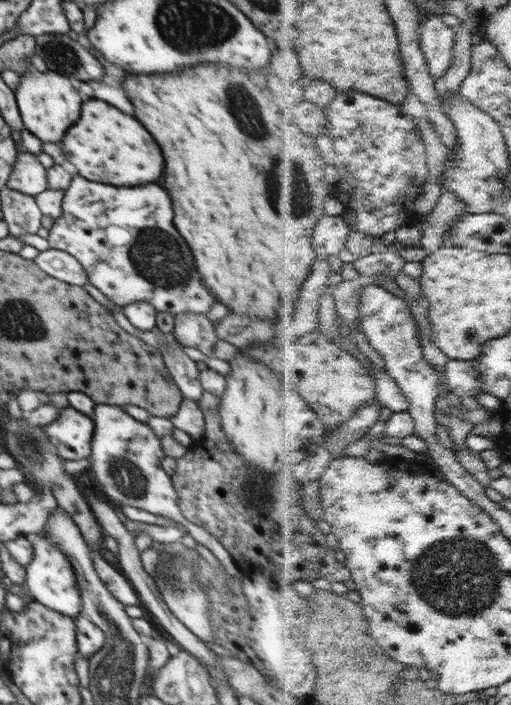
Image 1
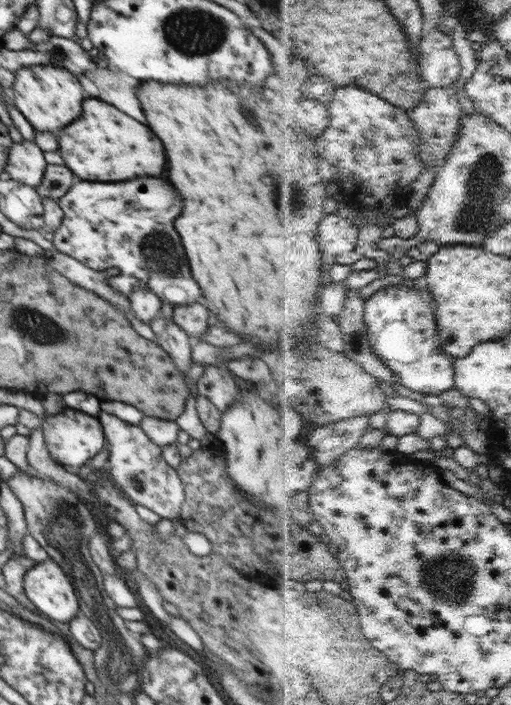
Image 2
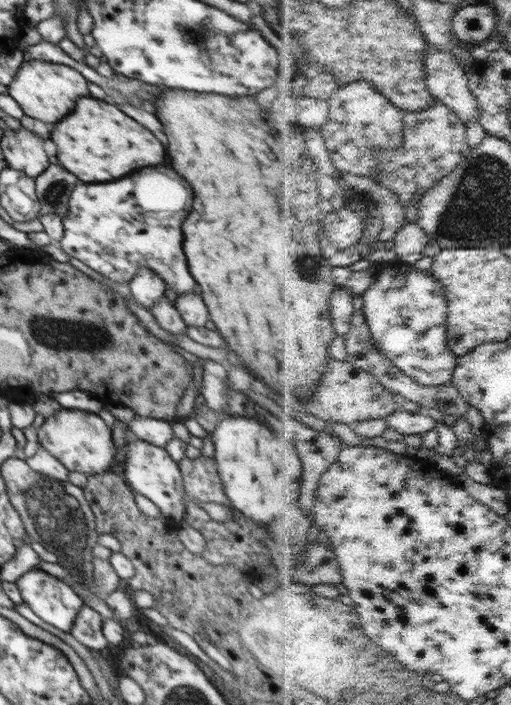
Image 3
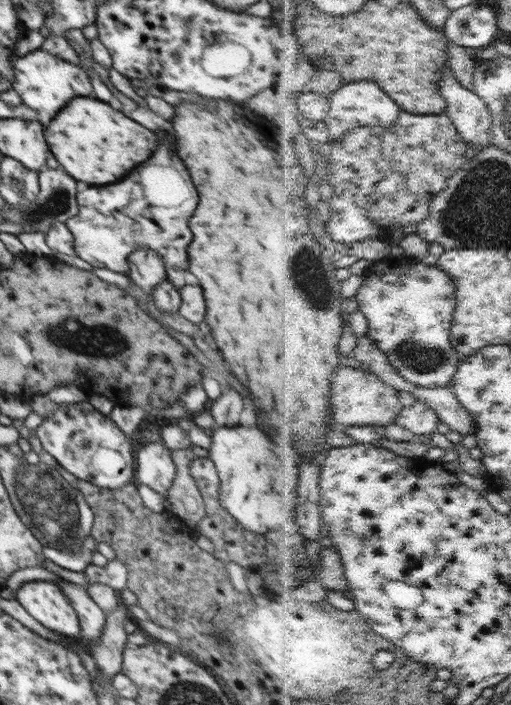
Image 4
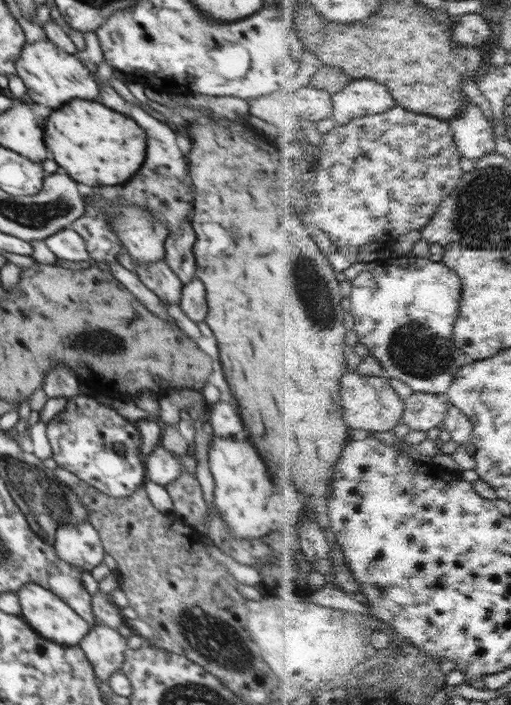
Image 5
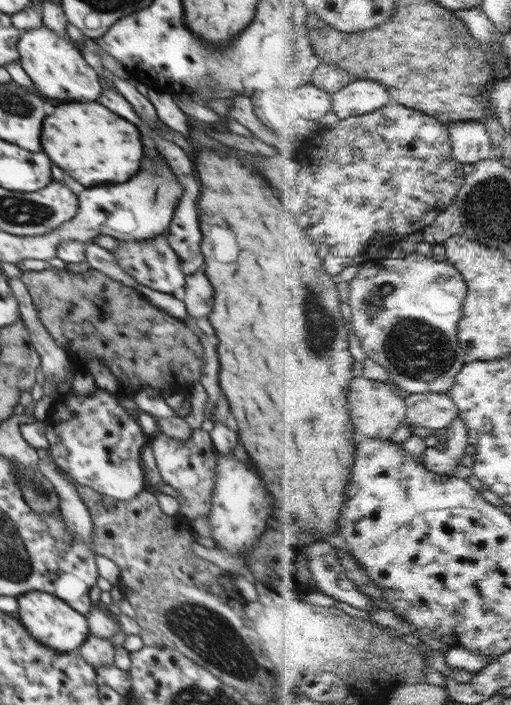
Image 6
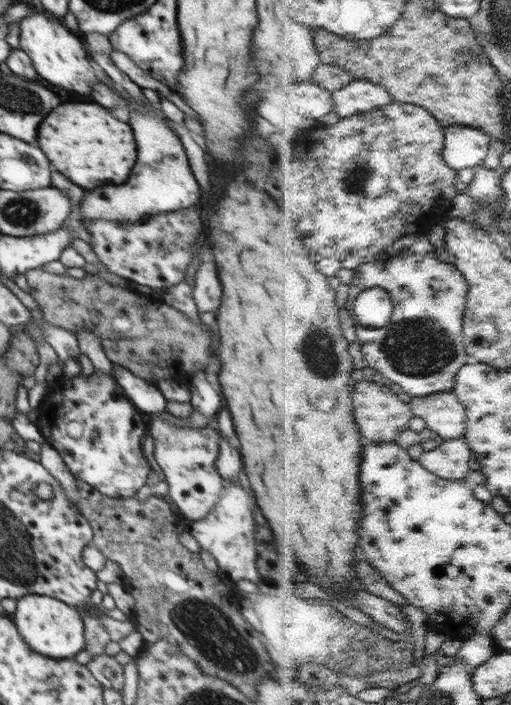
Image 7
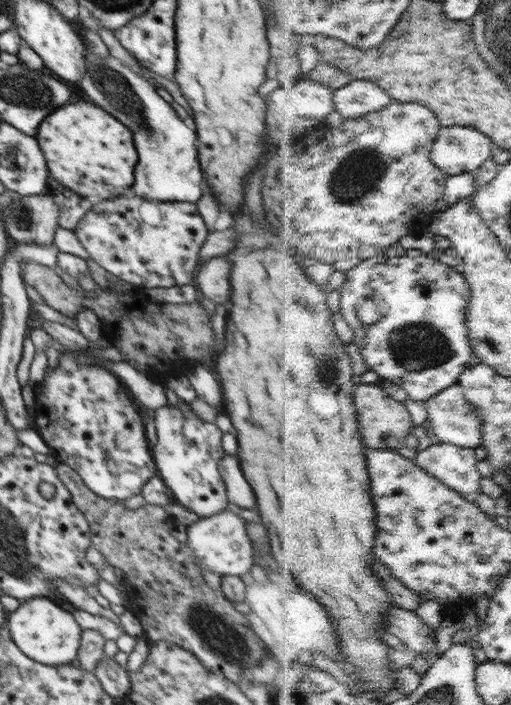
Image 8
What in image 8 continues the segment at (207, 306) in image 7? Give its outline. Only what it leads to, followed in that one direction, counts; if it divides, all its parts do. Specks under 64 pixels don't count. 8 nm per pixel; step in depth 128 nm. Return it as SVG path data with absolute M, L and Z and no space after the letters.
M227 255L208 259L206 263L200 264L194 280L199 296L203 295L216 304L226 302L226 298L230 296L228 276L230 262Z

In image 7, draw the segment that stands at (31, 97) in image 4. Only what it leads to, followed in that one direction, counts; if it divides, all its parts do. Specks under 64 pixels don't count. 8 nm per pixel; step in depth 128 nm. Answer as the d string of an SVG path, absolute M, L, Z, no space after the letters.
M34 12L24 16L14 28L20 50L24 50L41 82L52 90L64 90L72 94L92 94L92 88L99 82L98 75L91 66L90 52L85 46L82 36L70 31L65 24L43 12Z

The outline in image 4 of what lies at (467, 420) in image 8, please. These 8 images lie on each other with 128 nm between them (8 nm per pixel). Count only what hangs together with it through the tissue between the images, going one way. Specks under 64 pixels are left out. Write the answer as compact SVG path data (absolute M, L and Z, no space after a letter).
M416 400L412 406L406 407L397 419L398 425L415 433L417 438L436 433L440 422L439 413L422 400Z

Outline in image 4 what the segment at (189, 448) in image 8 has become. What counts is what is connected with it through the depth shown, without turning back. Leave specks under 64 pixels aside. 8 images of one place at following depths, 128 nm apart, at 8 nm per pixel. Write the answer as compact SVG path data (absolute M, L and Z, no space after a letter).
M143 443L142 448L136 452L134 472L136 485L148 486L167 498L176 472L171 451L162 443Z

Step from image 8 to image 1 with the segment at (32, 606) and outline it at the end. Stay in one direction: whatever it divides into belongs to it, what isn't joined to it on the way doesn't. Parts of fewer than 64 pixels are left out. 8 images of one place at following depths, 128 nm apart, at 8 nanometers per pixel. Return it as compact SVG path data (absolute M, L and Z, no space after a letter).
M38 531L38 533L29 536L33 547L32 561L26 566L25 585L30 591L30 596L34 597L34 601L39 602L52 610L60 611L66 616L77 617L81 613L80 589L76 585L76 572L72 567L70 560L61 549L50 541L46 531Z

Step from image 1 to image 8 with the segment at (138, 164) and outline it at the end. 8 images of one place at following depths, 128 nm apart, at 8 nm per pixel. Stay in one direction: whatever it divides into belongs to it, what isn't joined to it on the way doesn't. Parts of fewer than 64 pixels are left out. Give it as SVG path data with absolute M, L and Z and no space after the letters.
M66 104L58 108L44 118L36 140L48 160L50 174L80 196L119 196L134 182L134 166L138 156L132 144L132 132L122 122L106 114L100 106Z

